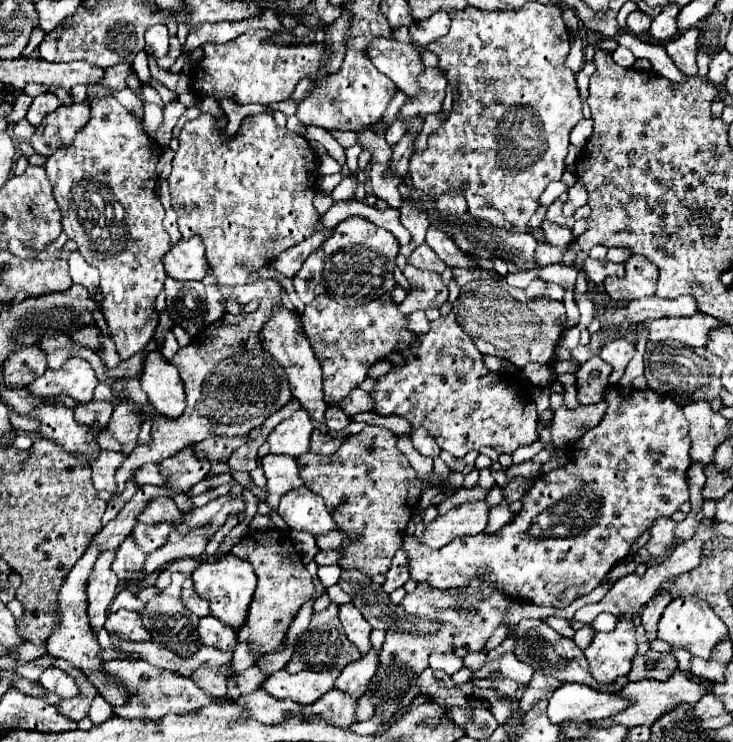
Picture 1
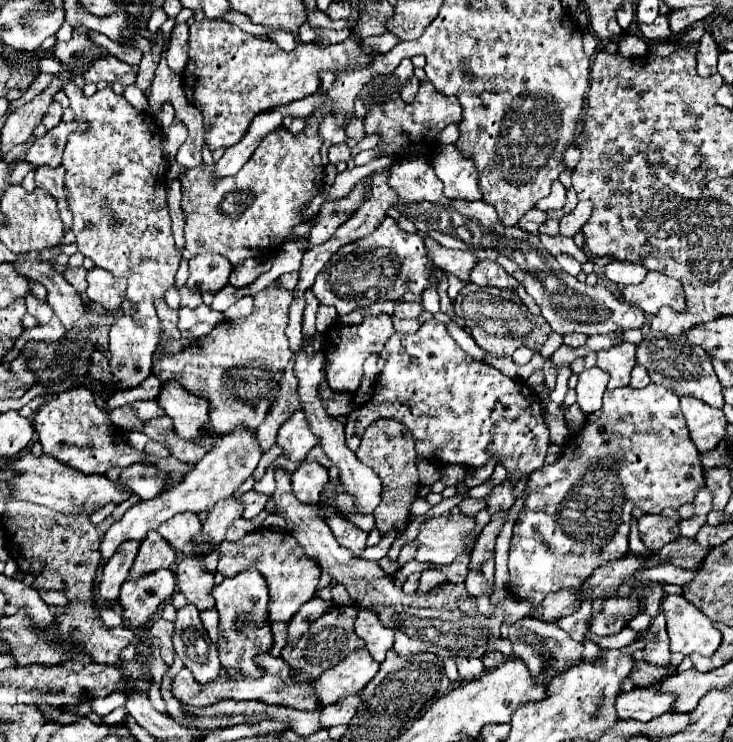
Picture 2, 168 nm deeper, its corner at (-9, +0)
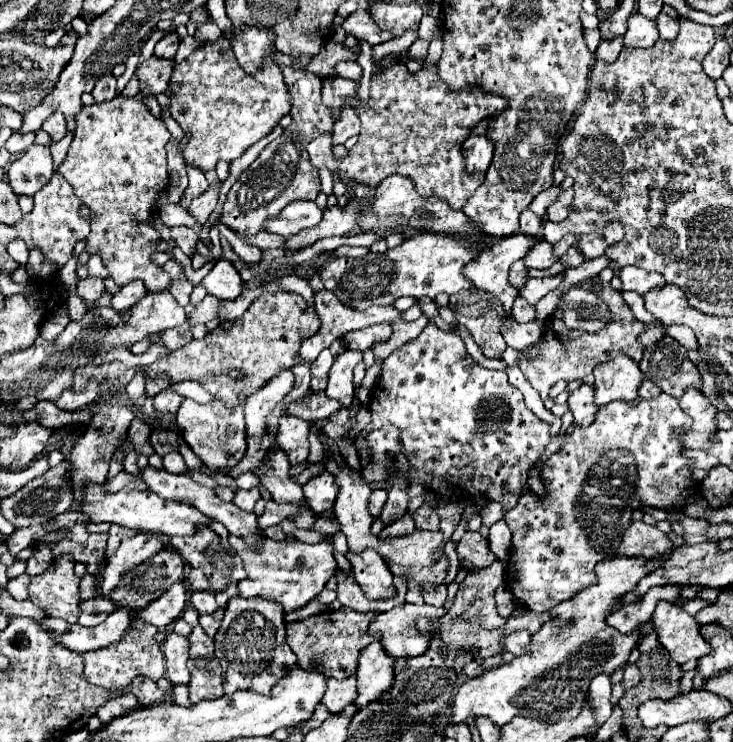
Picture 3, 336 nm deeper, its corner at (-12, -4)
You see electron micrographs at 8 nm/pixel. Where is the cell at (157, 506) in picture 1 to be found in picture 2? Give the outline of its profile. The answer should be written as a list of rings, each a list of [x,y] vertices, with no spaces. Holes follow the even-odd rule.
[[[179,513],[177,517],[161,523],[157,533],[183,555],[201,555],[211,553],[213,549],[219,551],[219,545],[213,545],[213,541],[205,541],[205,537],[201,537],[201,525],[203,523],[197,513]]]

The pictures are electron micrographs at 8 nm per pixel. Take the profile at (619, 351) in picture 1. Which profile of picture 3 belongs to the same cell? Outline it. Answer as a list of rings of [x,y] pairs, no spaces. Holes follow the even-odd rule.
[[[618,355],[606,363],[600,363],[594,369],[596,377],[596,405],[606,405],[616,399],[624,401],[636,401],[638,399],[638,387],[644,379],[642,371],[638,369],[638,363],[630,357]]]

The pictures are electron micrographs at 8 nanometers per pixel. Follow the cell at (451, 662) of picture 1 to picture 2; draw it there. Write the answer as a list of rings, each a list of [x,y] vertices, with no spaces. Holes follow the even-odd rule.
[[[455,657],[455,663],[457,663],[457,669],[459,669],[461,679],[465,679],[465,681],[477,679],[485,671],[481,659],[475,659],[475,657]]]

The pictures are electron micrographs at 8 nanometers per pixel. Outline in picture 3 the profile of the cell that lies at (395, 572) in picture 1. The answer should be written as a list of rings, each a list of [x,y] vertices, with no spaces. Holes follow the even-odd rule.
[[[466,531],[457,544],[456,552],[462,565],[474,569],[488,567],[490,563],[496,561],[496,557],[488,547],[488,541],[478,531]]]

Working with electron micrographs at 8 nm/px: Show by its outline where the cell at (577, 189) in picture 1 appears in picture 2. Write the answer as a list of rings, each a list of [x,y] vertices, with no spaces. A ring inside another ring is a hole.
[[[579,201],[577,207],[575,207],[569,215],[565,215],[565,217],[561,219],[559,233],[561,233],[563,237],[573,237],[573,235],[583,227],[583,223],[589,219],[591,207],[593,207],[591,201]]]

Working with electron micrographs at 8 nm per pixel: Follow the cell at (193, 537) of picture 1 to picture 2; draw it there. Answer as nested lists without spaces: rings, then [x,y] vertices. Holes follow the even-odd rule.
[[[229,497],[225,501],[219,501],[213,507],[213,511],[209,511],[207,521],[203,523],[203,533],[207,537],[211,537],[215,543],[221,543],[225,539],[227,527],[235,519],[241,519],[243,517],[243,511],[245,509],[241,509],[241,501],[237,501],[235,497]]]

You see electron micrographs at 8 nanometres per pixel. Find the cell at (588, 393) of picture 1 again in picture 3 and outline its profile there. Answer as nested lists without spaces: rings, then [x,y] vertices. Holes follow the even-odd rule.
[[[582,383],[578,389],[574,389],[572,393],[570,393],[570,397],[568,397],[568,409],[572,411],[572,415],[574,415],[574,421],[578,423],[578,425],[590,425],[592,421],[594,421],[594,417],[596,417],[596,411],[598,411],[598,407],[596,407],[596,403],[594,403],[594,387],[592,385],[586,385],[586,383]]]

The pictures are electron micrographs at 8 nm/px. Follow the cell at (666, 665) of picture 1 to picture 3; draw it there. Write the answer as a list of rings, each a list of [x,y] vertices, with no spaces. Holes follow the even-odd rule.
[[[628,665],[626,671],[624,671],[624,685],[626,687],[636,687],[640,683],[642,675],[640,675],[640,669],[636,665]]]

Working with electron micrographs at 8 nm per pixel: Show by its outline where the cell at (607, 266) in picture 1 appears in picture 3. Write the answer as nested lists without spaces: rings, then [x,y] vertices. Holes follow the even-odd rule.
[[[622,267],[618,277],[622,281],[622,291],[636,291],[640,295],[650,291],[652,287],[660,287],[666,283],[660,273],[648,273],[640,267]]]

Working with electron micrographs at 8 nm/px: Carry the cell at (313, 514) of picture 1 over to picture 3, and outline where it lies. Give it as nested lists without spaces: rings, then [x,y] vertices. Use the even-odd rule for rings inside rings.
[[[364,549],[362,553],[348,551],[346,557],[352,565],[356,583],[362,587],[368,599],[388,599],[396,595],[396,589],[392,585],[392,573],[378,553],[374,553],[372,549]]]

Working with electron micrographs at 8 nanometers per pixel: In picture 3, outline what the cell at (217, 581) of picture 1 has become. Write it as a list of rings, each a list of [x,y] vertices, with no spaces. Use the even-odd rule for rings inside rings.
[[[232,597],[228,601],[222,625],[214,637],[216,657],[222,665],[224,693],[230,695],[238,689],[252,689],[270,693],[270,689],[296,667],[296,655],[286,645],[284,637],[284,609],[276,601],[262,597]]]

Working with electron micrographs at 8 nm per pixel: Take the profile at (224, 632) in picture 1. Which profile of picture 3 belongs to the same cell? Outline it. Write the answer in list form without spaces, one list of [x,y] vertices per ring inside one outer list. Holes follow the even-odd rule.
[[[218,609],[212,615],[200,615],[200,625],[202,625],[202,629],[206,631],[208,637],[216,635],[216,631],[220,627],[220,621],[222,621],[222,615],[224,615],[224,609]]]

